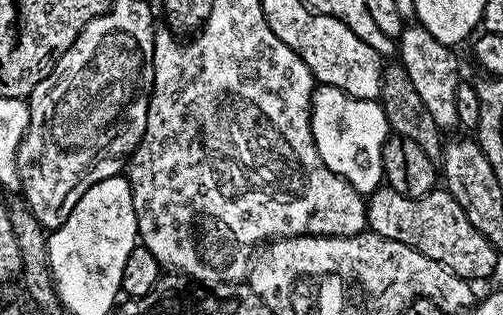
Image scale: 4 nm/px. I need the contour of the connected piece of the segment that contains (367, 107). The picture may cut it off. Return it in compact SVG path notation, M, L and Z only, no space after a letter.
M318 84L314 88L309 110L319 159L323 159L323 163L327 163L335 175L355 187L359 194L368 195L382 188L385 168L381 156L385 139L390 136L391 130L381 104L352 97L330 85Z

